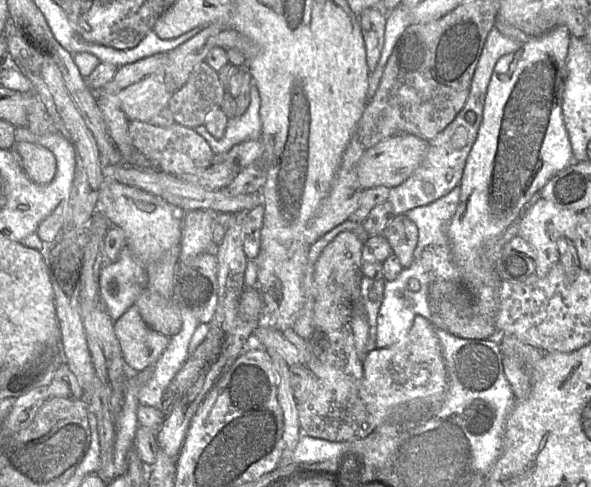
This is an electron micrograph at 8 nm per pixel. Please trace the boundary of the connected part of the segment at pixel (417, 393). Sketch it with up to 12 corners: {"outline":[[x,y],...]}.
{"outline":[[433,325],[362,360],[359,395],[374,432],[435,418],[448,376]]}

